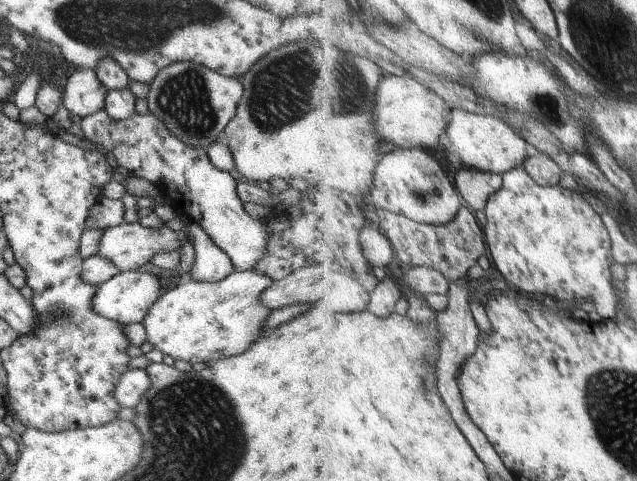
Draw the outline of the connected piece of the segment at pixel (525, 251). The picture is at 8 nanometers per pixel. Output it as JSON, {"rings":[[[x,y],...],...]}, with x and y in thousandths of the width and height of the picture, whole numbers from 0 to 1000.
{"rings":[[[823,345],[788,362],[791,389],[768,407],[760,435],[763,466],[760,491],[769,528],[782,563],[813,601],[827,609],[856,609],[865,620],[887,626],[926,626],[934,630],[934,647],[947,661],[969,661],[975,647],[972,605],[962,597],[962,526],[959,526],[959,493],[950,472],[943,447],[928,430],[928,422],[912,399],[896,397],[873,387],[851,387]]]}

